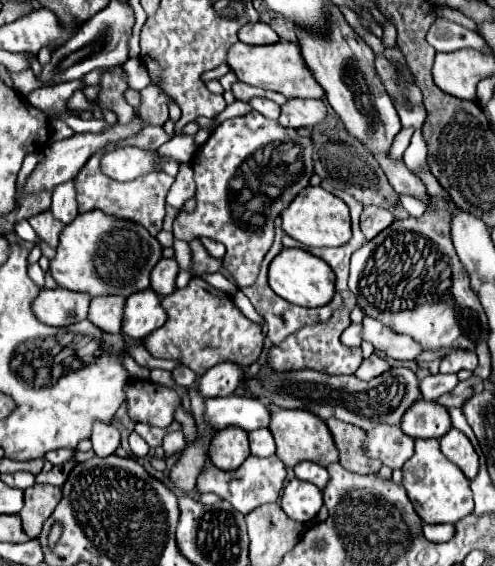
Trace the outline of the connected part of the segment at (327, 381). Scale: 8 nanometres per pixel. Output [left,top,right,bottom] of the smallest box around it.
[243,367,421,429]

